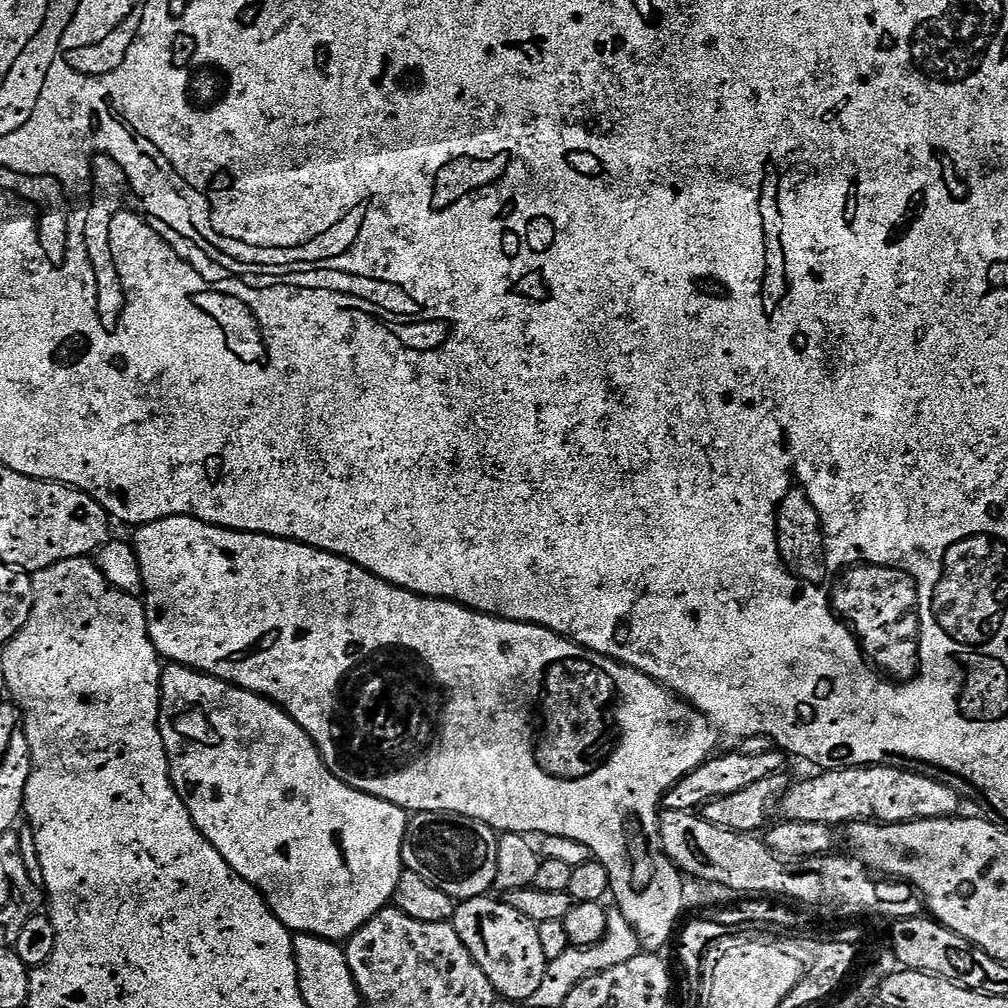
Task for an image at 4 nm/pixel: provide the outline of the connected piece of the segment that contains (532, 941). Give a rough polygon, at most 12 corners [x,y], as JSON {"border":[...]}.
{"border":[[491,895],[451,923],[505,1000],[526,1002],[548,969],[538,930]]}

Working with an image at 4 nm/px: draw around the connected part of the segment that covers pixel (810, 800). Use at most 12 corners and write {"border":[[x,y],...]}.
{"border":[[889,762],[834,768],[781,796],[785,821],[955,816],[950,785]]}

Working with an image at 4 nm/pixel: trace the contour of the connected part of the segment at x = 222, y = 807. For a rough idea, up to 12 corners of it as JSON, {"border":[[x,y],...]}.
{"border":[[169,663],[194,826],[289,932],[393,903],[409,813],[272,700]]}

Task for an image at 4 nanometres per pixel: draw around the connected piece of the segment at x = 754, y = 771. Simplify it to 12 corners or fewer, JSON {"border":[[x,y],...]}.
{"border":[[728,752],[664,795],[669,812],[700,810],[783,769],[776,752]]}

